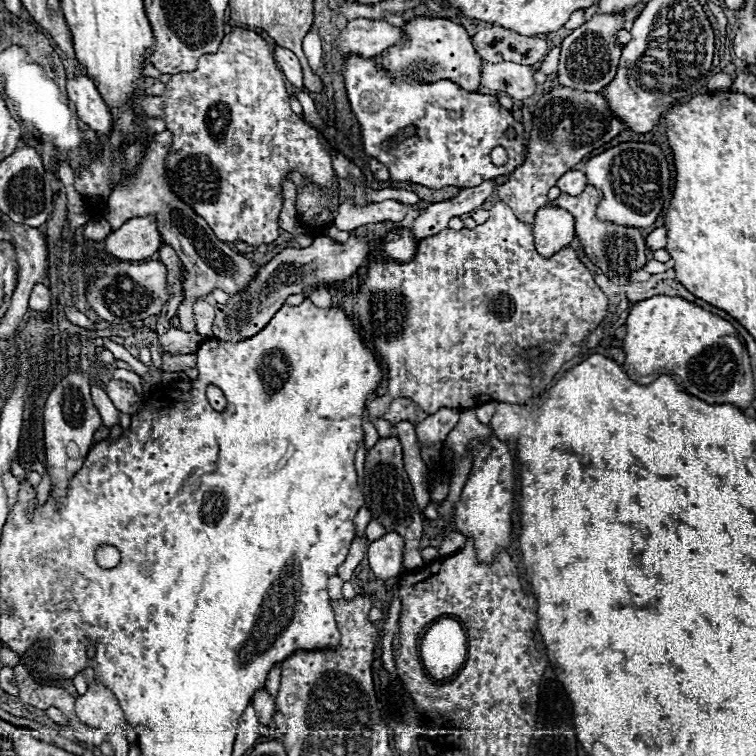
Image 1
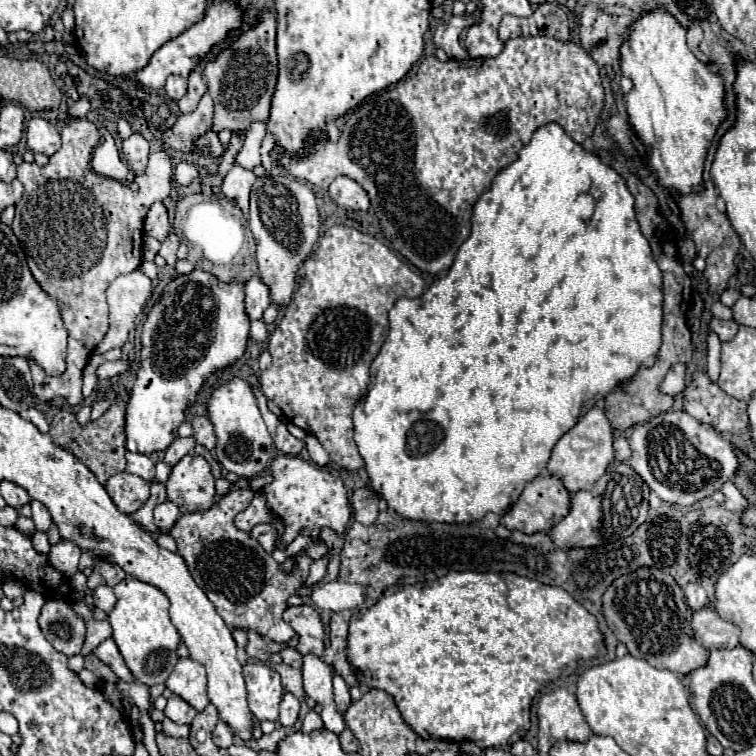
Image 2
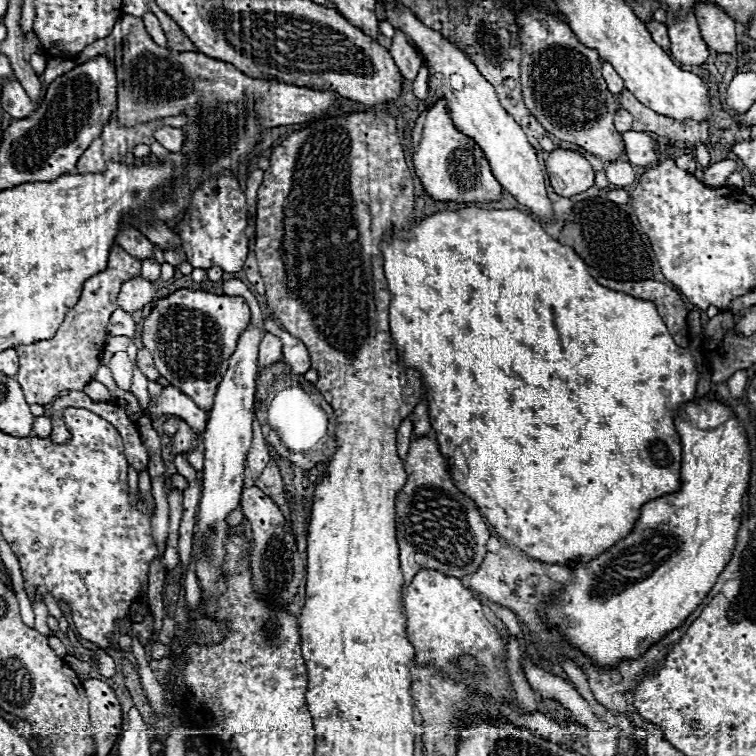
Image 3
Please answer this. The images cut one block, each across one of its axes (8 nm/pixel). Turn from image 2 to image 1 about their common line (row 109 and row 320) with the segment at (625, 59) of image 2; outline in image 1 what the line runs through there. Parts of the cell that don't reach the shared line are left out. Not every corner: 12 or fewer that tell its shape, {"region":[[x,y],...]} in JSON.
{"region":[[684,298],[636,302],[622,366],[674,374],[706,404],[748,408],[750,358],[734,326]]}

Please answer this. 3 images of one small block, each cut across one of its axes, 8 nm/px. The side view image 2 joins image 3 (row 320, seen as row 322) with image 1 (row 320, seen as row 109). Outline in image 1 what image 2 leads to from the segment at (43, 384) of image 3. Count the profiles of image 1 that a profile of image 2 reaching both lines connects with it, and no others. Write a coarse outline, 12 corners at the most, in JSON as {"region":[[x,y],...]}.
{"region":[[206,300],[194,304],[198,334],[212,338],[214,306]]}

